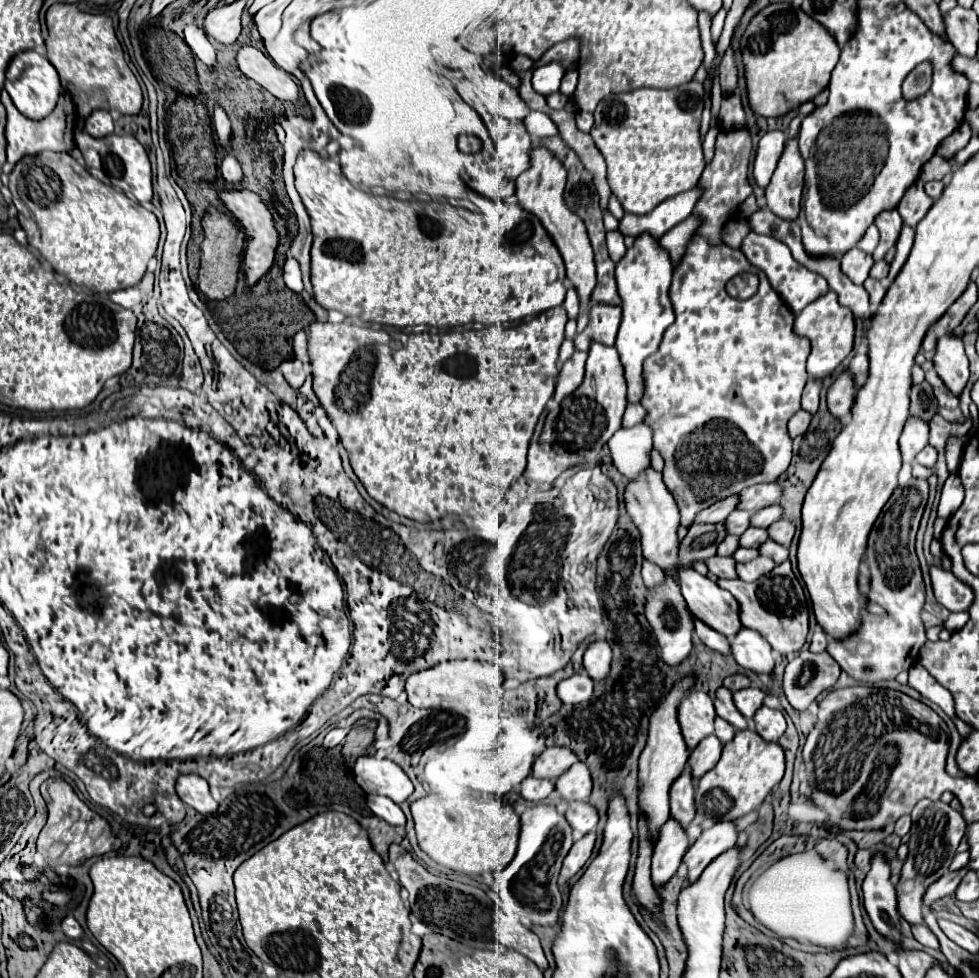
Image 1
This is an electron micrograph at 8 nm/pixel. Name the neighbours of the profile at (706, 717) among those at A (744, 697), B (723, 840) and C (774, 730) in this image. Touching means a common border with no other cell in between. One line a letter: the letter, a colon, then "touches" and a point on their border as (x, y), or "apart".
A: apart
B: apart
C: apart

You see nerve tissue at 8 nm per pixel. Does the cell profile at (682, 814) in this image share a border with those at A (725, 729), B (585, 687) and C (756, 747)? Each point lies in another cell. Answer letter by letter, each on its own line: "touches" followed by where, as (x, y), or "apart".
A: apart
B: apart
C: touches (694, 804)

